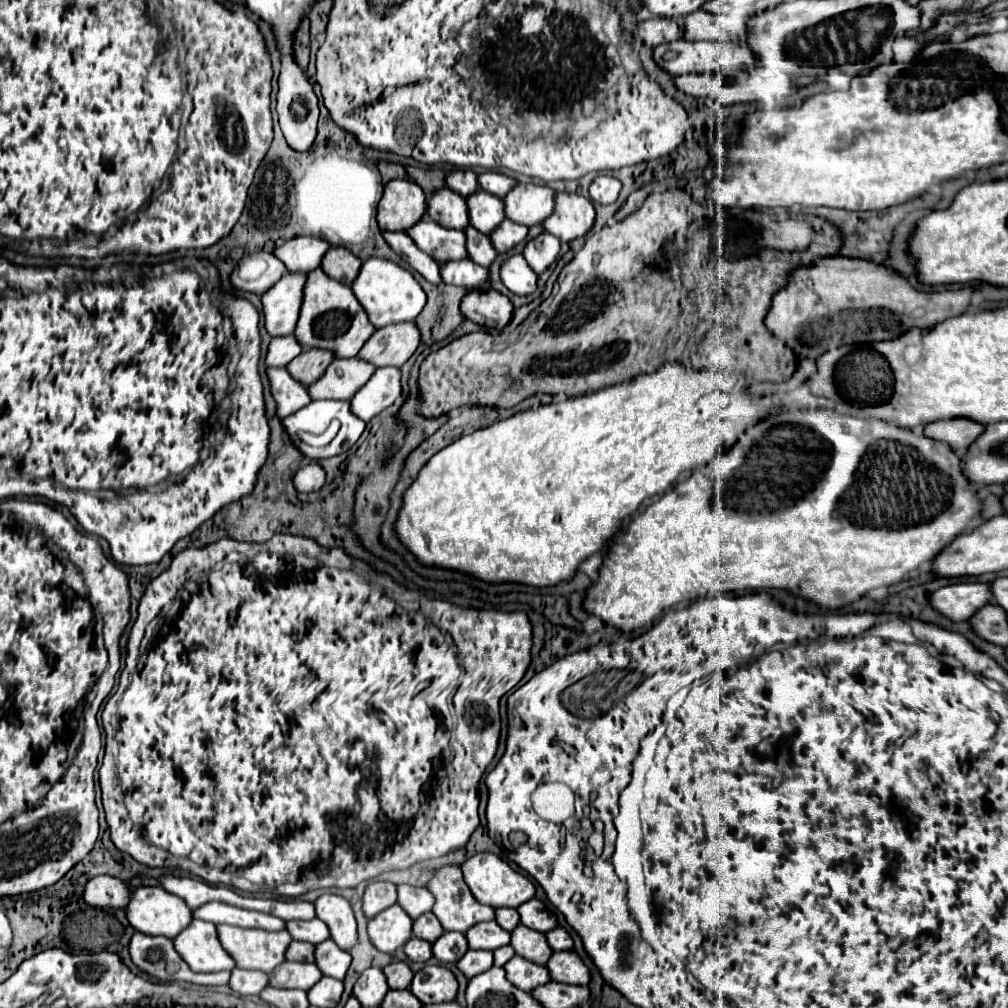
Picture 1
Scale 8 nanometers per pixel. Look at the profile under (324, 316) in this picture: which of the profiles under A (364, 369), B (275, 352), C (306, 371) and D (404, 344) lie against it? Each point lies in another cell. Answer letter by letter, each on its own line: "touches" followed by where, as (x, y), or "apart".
A: touches (346, 357)
B: touches (298, 341)
C: touches (323, 348)
D: touches (367, 340)

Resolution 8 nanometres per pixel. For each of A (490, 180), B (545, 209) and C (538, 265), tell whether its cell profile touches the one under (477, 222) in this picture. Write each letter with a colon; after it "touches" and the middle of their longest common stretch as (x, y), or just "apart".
A: touches (491, 193)
B: touches (504, 209)
C: apart

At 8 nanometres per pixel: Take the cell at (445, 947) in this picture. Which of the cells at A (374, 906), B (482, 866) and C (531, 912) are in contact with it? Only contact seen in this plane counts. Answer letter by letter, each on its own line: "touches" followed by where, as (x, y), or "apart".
A: apart
B: apart
C: apart

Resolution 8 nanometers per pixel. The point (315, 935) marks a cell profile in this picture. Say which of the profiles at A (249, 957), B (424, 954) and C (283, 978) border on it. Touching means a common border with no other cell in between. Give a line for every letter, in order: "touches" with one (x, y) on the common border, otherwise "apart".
A: touches (289, 934)
B: apart
C: apart

